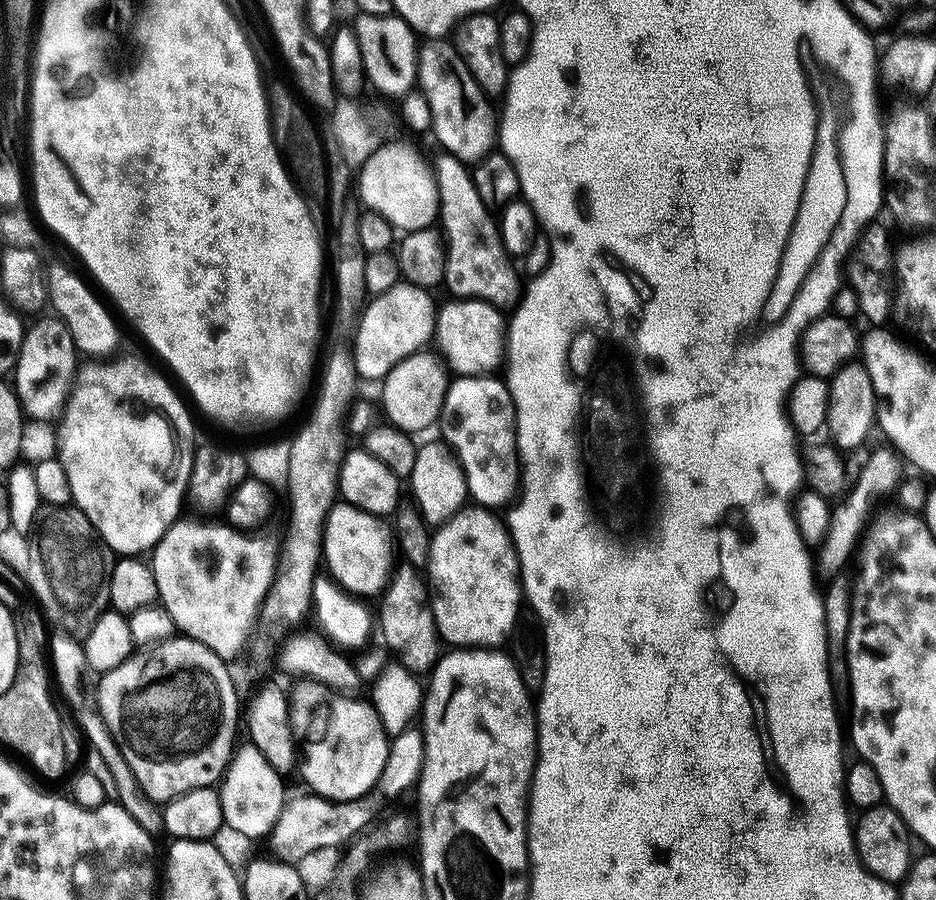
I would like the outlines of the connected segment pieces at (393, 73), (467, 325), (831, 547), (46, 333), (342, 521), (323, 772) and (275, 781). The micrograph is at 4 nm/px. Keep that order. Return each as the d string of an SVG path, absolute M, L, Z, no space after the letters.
M374 14L357 15L354 31L358 38L358 50L362 50L364 75L367 83L388 96L401 98L413 91L416 79L416 58L418 55L418 36L411 26L393 14L375 16Z
M452 298L449 299L449 304L439 309L436 313L436 331L434 333L435 343L440 343L439 351L445 356L447 365L451 368L451 371L456 376L490 376L493 375L497 370L496 367L503 365L506 360L506 316L501 309L497 308L495 304L487 304L484 300L466 300L463 298Z
M883 447L873 452L872 457L861 470L860 477L856 480L856 486L848 498L842 501L840 505L835 505L832 508L832 521L828 523L828 532L814 552L814 572L820 580L821 578L824 579L824 582L835 581L839 577L836 575L847 566L848 559L851 556L853 559L858 548L858 539L861 537L862 529L869 519L868 510L872 506L872 499L890 491L891 488L893 491L902 479L902 471L900 472L902 457L900 453L891 447Z
M55 314L41 315L32 325L27 325L21 350L17 354L14 367L16 384L14 391L20 399L20 406L25 417L36 422L55 421L64 410L64 403L68 400L68 393L72 391L72 381L78 371L78 349L72 340L70 330Z
M336 502L325 518L323 563L328 568L331 579L335 580L345 592L357 597L379 597L388 587L393 575L398 544L394 532L388 528L381 517L358 510L353 504Z
M304 678L290 688L286 707L292 723L292 737L298 745L298 773L309 784L311 791L327 800L357 800L378 782L388 761L390 737L385 732L375 708L367 699L359 700L356 694L345 694L329 688L317 680Z
M251 742L242 744L233 751L228 768L219 781L218 791L225 825L229 829L232 827L240 836L249 836L250 839L256 840L259 836L260 839L267 837L278 814L284 809L285 777L278 770L274 770L270 762L266 762L264 755Z

